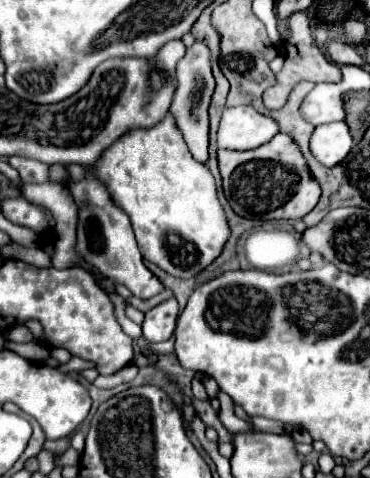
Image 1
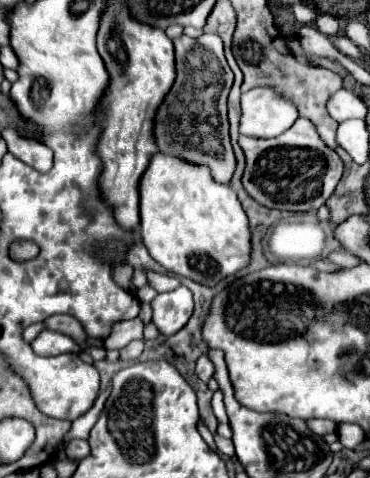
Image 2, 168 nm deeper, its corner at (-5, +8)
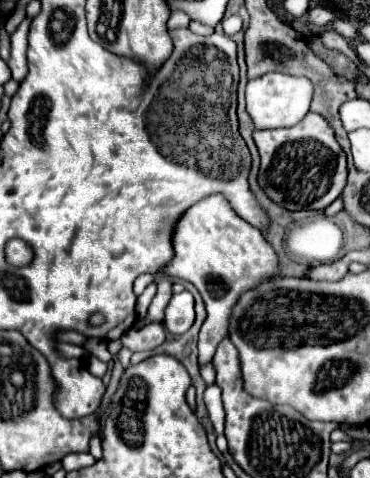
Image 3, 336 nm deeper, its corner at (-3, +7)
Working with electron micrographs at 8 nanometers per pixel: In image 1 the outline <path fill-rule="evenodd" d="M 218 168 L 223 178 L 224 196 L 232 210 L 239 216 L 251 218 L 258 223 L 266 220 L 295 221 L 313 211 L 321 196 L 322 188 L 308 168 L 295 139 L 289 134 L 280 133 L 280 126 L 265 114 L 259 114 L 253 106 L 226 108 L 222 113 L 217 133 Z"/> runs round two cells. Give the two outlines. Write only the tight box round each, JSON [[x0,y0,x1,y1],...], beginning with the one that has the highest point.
[[217,106,280,150],[218,133,322,223]]

